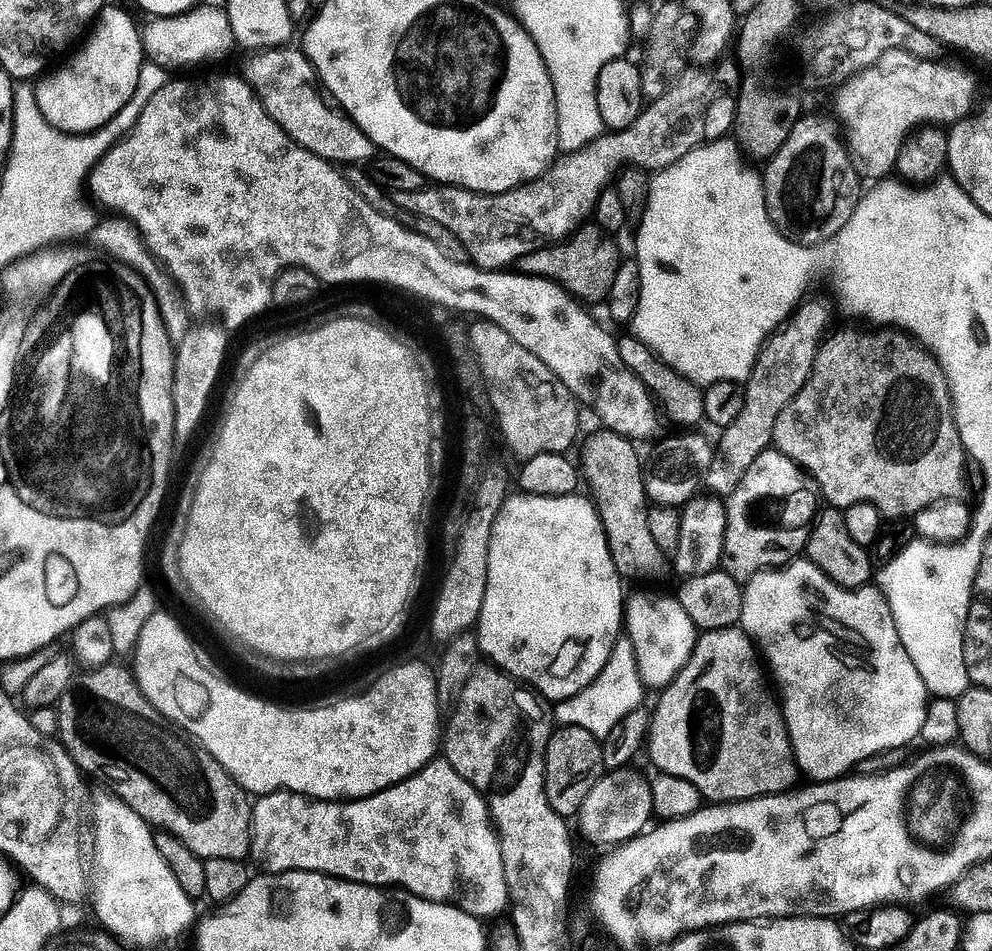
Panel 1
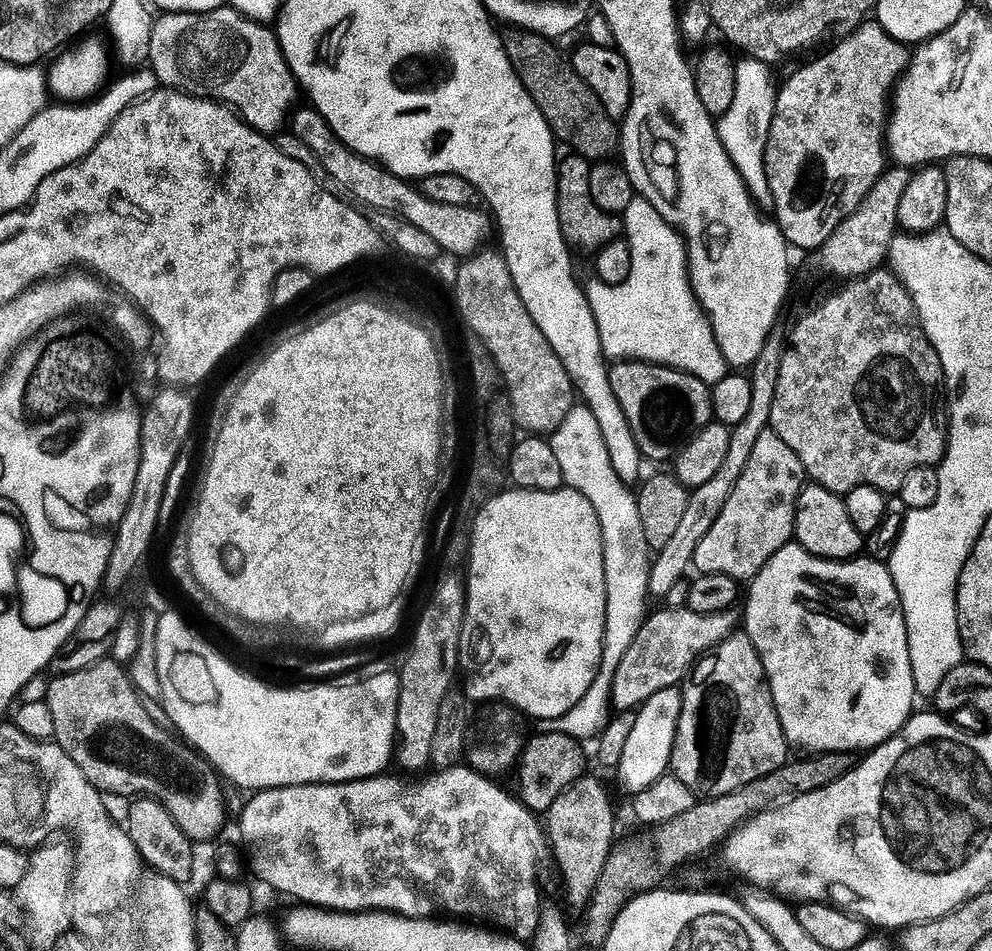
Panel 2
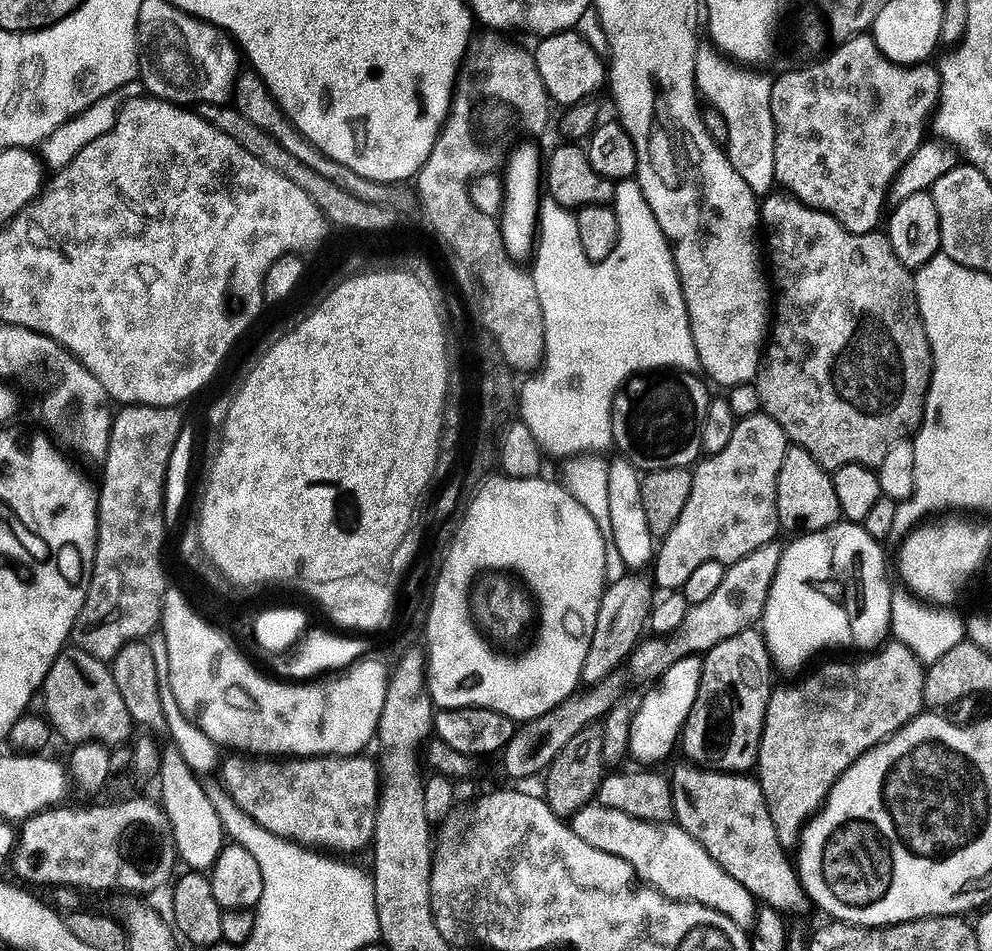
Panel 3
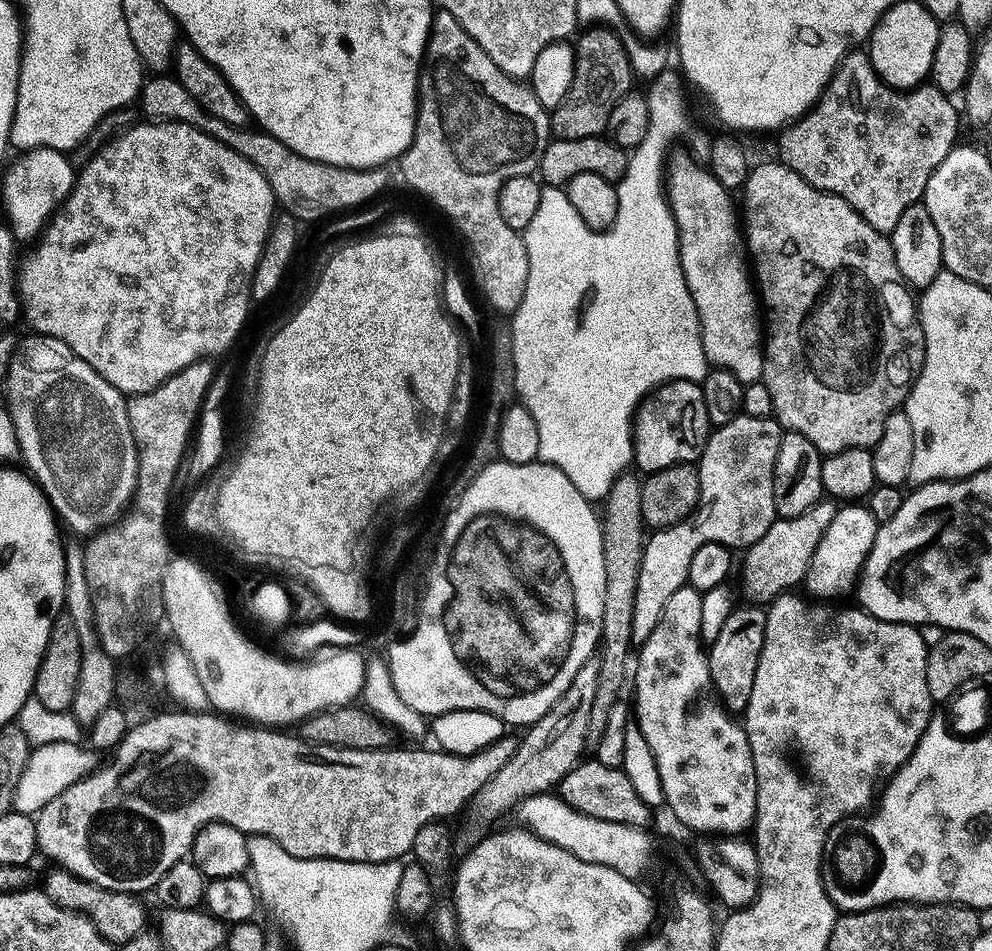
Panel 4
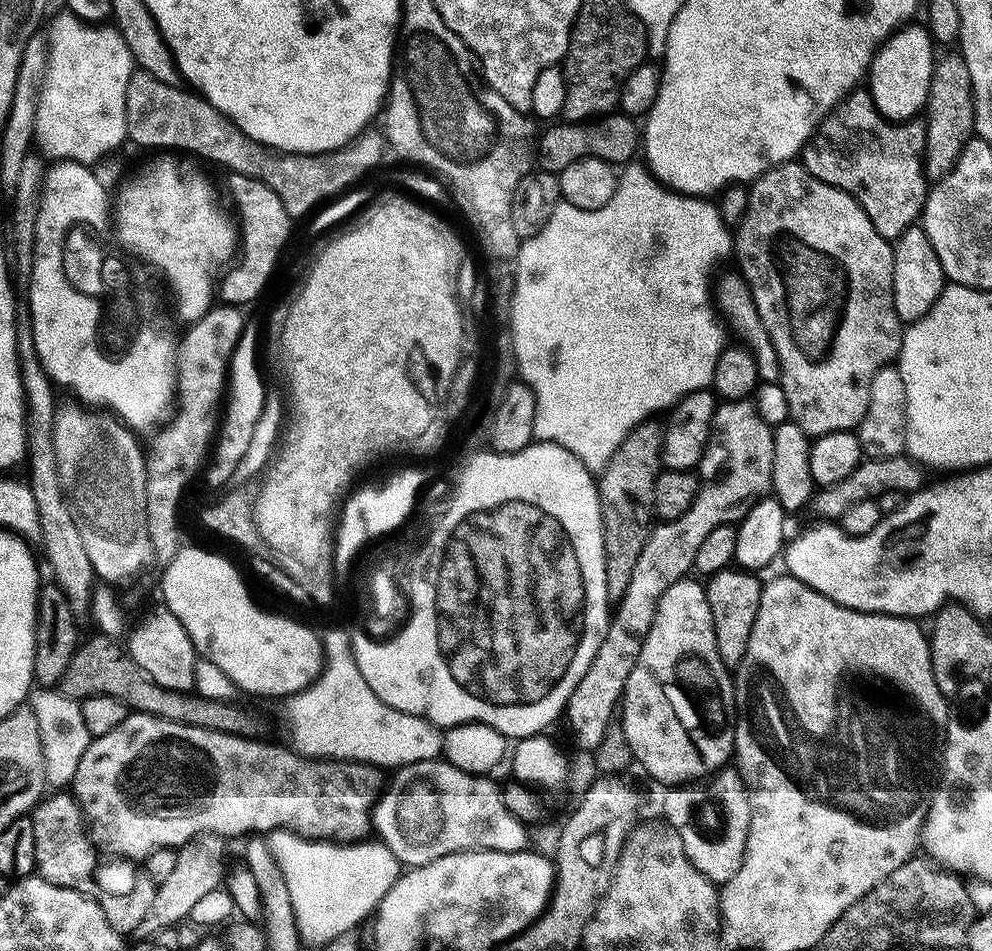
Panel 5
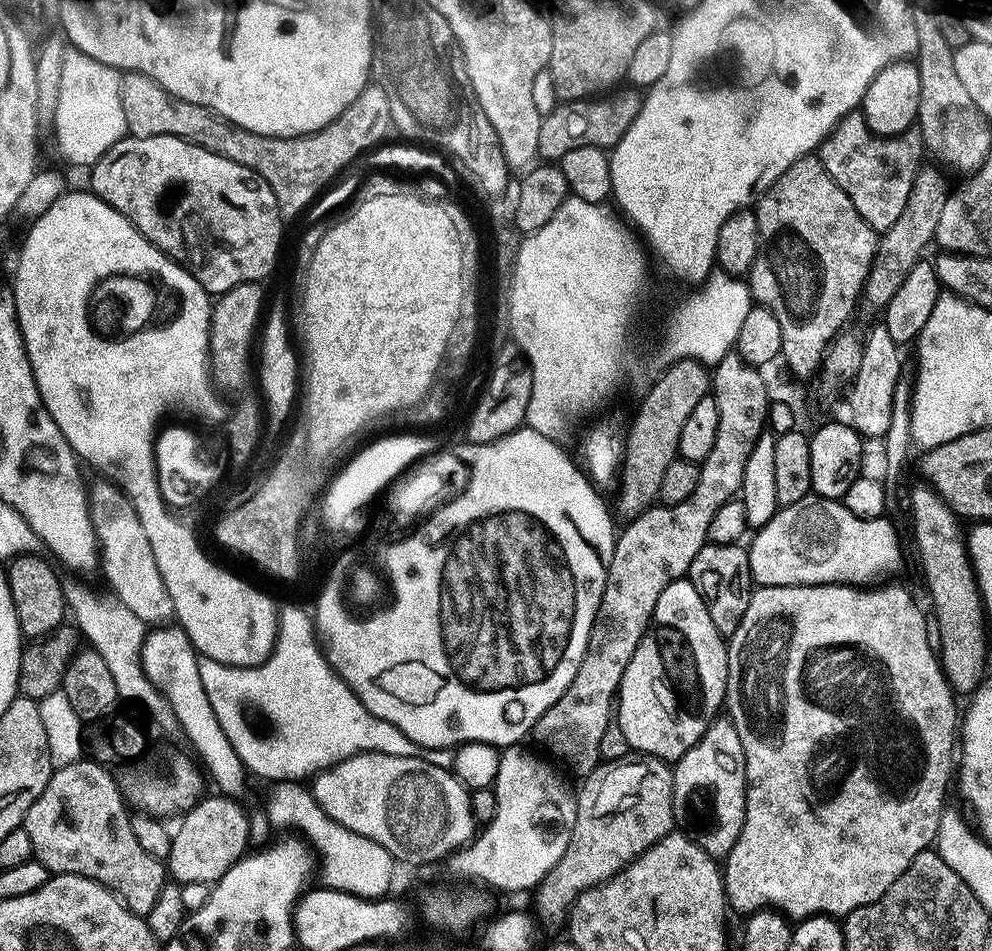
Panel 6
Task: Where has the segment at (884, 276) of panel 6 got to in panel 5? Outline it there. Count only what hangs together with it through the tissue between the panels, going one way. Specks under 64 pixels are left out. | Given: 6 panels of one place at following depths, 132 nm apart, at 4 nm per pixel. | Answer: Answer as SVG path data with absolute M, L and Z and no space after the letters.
M941 55L937 59L934 78L930 82L926 123L928 137L924 155L924 175L929 181L939 182L952 173L958 158L962 158L966 146L972 141L976 131L974 90L970 82L970 69L966 67L963 56Z

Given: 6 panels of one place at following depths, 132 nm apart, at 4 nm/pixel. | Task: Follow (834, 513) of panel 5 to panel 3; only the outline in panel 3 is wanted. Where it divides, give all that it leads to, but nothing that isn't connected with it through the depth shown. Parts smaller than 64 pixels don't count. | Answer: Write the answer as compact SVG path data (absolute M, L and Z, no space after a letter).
M779 543L767 544L742 562L727 565L726 582L722 582L722 587L707 602L691 605L686 622L682 622L676 632L637 644L630 656L633 674L640 680L655 682L680 659L707 654L714 646L726 642L726 638L734 638L734 634L756 628L763 621L770 588L774 586L783 554L784 548Z

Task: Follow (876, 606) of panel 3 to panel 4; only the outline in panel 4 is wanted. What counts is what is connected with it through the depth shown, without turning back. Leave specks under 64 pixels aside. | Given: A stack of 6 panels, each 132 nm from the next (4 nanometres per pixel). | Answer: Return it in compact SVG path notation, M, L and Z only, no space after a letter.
M844 506L837 511L830 530L826 530L826 538L822 538L822 546L818 546L818 554L814 554L814 562L808 571L806 588L820 602L836 602L839 596L847 592L855 593L864 563L874 550L877 522L874 514L866 506Z

